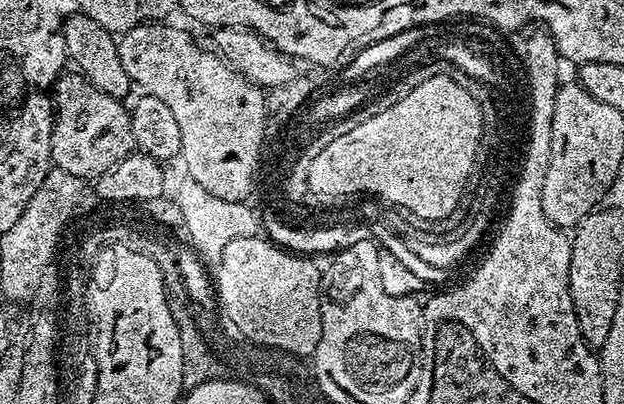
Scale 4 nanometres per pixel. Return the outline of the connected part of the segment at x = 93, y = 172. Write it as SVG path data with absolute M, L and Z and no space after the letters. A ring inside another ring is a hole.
M80 72L62 73L55 87L55 117L51 136L53 166L82 180L100 179L134 153L135 143L126 103L99 92Z

